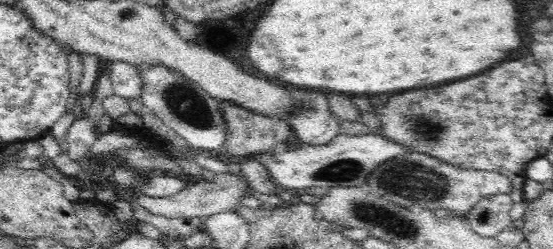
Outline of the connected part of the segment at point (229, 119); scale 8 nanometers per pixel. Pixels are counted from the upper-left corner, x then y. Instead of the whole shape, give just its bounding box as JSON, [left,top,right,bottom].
[221,102,277,158]

